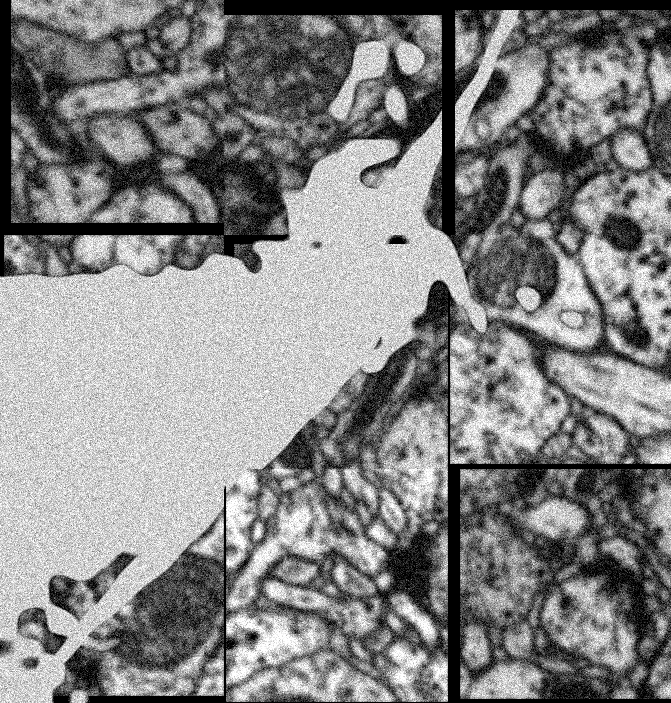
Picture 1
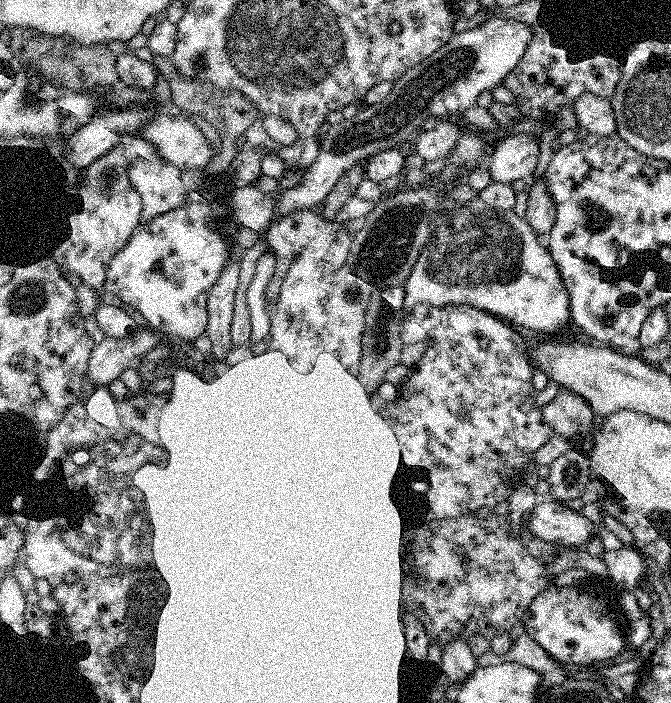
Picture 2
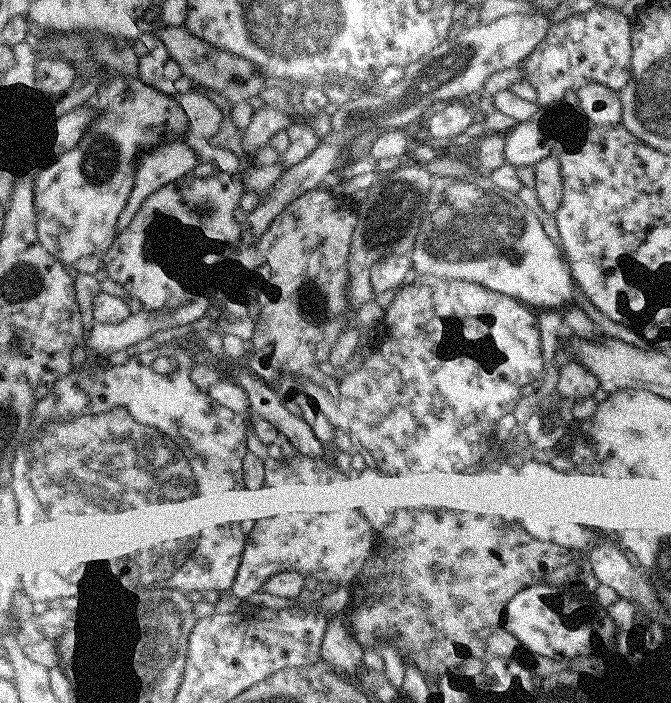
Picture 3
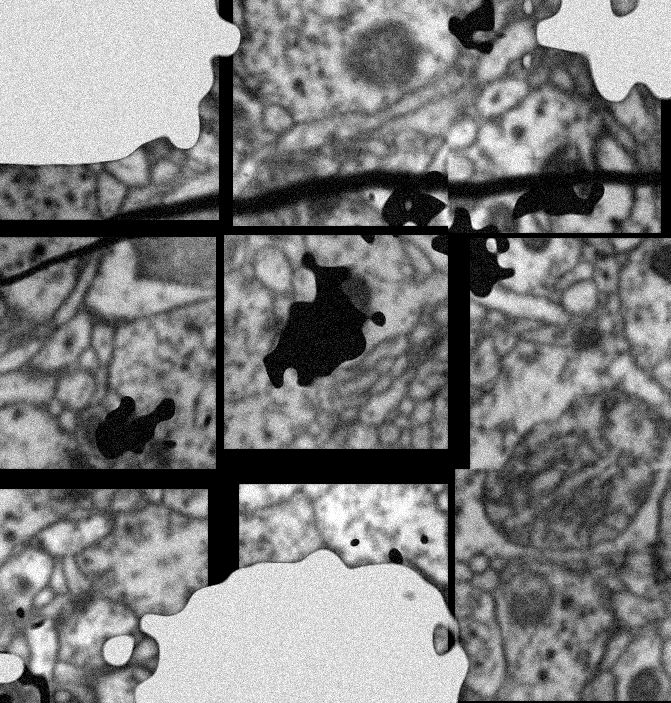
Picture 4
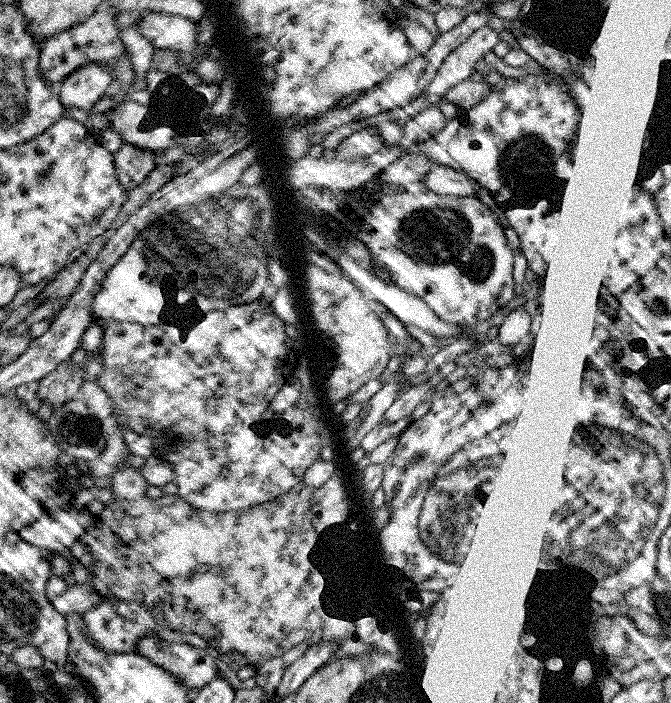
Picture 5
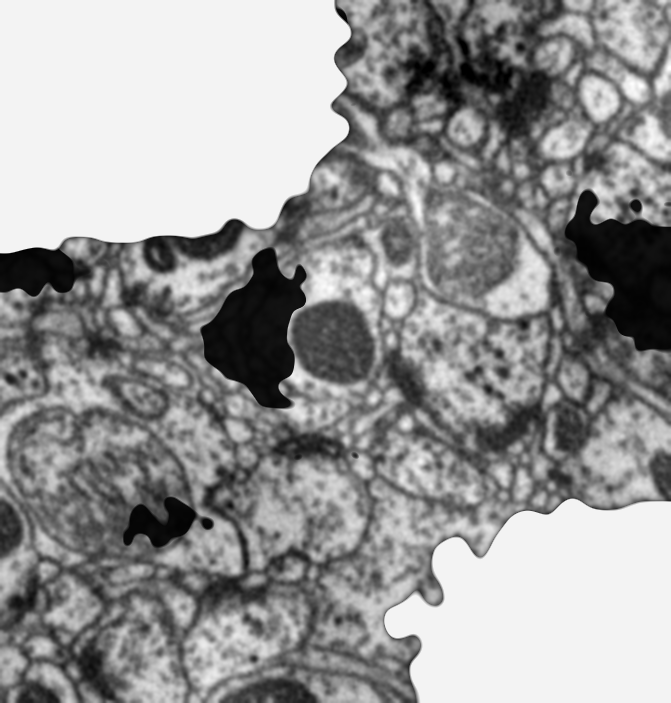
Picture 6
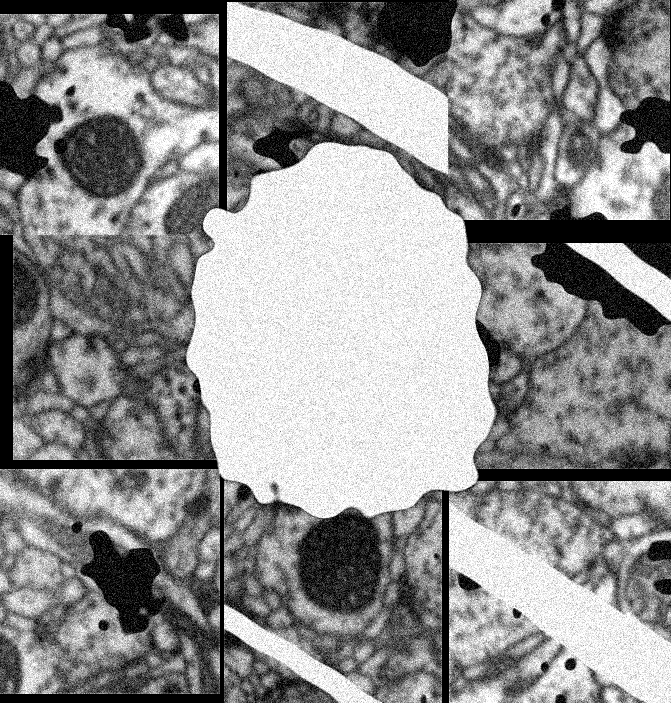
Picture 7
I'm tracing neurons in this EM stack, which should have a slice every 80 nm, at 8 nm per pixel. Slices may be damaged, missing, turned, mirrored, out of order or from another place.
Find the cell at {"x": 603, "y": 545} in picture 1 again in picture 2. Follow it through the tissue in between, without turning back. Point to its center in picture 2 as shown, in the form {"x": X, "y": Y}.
{"x": 628, "y": 572}

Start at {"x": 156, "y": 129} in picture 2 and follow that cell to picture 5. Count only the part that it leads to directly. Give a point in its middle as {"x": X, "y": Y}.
{"x": 408, "y": 169}

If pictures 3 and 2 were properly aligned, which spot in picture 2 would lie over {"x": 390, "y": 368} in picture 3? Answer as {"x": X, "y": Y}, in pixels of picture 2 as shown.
{"x": 414, "y": 414}

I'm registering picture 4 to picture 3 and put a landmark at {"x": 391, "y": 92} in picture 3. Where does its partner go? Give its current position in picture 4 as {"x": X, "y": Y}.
{"x": 284, "y": 137}

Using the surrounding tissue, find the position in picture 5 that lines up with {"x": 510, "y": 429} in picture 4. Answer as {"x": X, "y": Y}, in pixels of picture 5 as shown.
{"x": 439, "y": 449}

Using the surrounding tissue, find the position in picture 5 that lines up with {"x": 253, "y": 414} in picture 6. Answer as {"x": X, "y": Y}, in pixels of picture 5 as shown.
{"x": 374, "y": 430}

